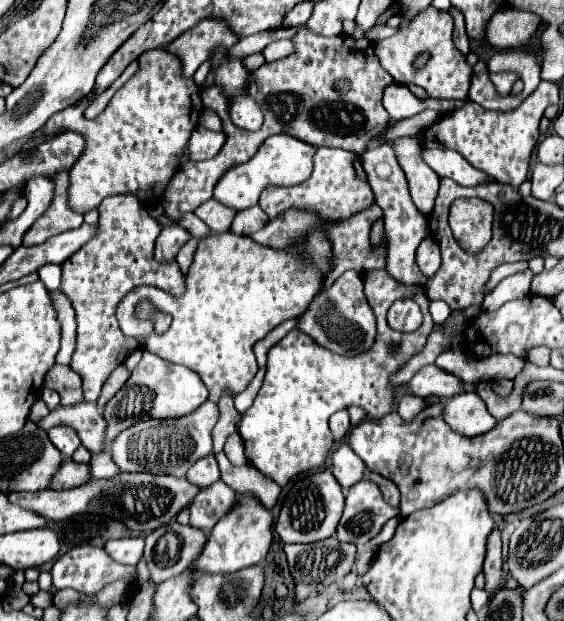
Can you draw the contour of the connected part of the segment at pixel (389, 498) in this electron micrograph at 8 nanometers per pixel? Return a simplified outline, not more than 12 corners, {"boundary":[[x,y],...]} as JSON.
{"boundary":[[367,474],[389,506],[399,506],[399,490],[387,478]]}

